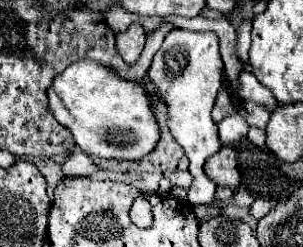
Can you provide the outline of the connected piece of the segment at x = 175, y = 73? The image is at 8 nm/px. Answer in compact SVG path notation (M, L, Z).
M174 28L168 32L164 44L156 52L152 60L152 68L148 78L158 86L158 92L164 96L170 114L170 130L176 142L186 150L190 160L190 174L194 176L192 186L188 190L188 202L192 206L212 204L216 200L216 184L208 180L202 166L204 160L220 150L218 128L210 116L216 94L222 88L222 70L224 62L220 58L220 42L214 32L190 32L182 28Z

